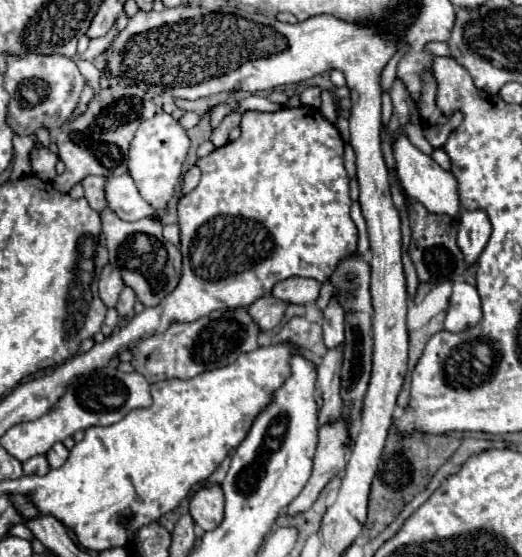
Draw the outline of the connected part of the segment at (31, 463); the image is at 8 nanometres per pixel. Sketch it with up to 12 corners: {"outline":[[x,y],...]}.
{"outline":[[44,455],[22,463],[26,475],[46,475],[50,471]]}

